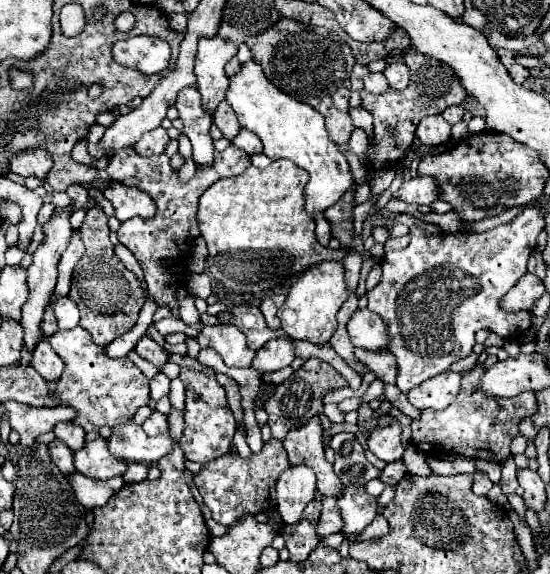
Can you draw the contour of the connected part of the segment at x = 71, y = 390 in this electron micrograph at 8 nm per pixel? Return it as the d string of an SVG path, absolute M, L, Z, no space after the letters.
M81 326L71 330L57 330L51 336L41 334L41 340L49 342L65 362L53 396L59 398L63 406L71 406L77 410L73 424L81 426L85 432L97 430L99 426L123 424L133 418L139 406L149 404L151 398L147 378L141 374L141 370L127 356L107 358L103 348L93 344L91 336Z

